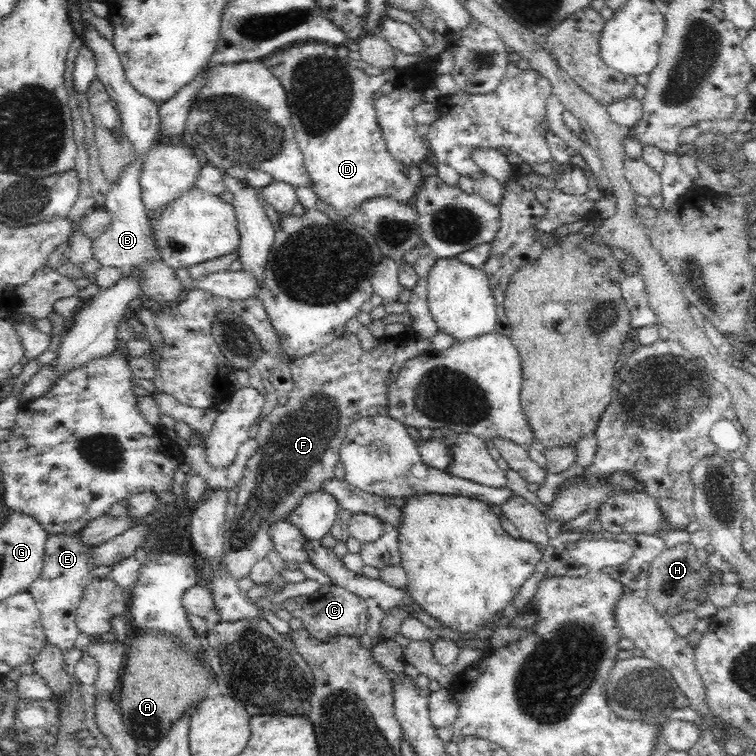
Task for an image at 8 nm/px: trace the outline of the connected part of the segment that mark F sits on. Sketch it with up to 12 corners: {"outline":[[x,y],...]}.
{"outline":[[413,331],[366,351],[342,333],[288,361],[294,388],[258,426],[224,556],[249,578],[269,534],[335,478],[350,424],[387,416]]}

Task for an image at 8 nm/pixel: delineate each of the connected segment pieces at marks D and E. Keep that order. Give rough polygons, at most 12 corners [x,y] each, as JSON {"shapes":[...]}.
{"shapes":[[[309,40],[262,60],[286,91],[318,200],[410,205],[370,76]],[[80,532],[48,537],[27,588],[46,642],[80,634],[76,608],[93,579]]]}

